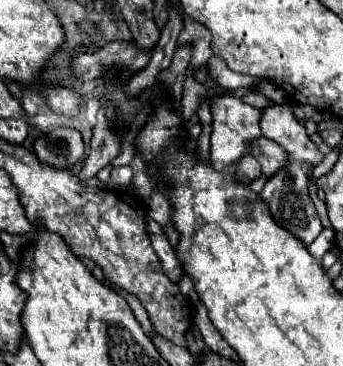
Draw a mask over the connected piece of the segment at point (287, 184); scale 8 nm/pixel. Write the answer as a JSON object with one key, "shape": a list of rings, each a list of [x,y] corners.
{"shape":[[[288,156],[286,166],[280,168],[276,174],[272,174],[268,178],[268,182],[266,182],[260,196],[262,196],[264,202],[268,202],[274,220],[282,228],[292,232],[294,236],[298,236],[306,244],[312,244],[312,240],[316,240],[316,236],[322,230],[322,224],[320,224],[320,216],[318,216],[318,212],[314,208],[314,202],[312,202],[312,198],[308,194],[308,176],[304,172],[304,162]]]}

